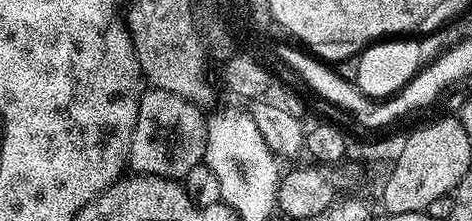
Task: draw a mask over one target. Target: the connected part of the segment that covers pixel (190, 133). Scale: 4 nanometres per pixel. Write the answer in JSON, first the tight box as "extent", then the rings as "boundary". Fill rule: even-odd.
{"extent":[128,88,206,179],"boundary":[[[146,88],[141,94],[139,115],[135,123],[135,131],[129,148],[128,168],[134,174],[146,177],[168,177],[170,179],[185,179],[196,165],[205,160],[205,122],[206,114],[200,113],[198,106],[185,97],[175,95],[171,91]]]}

